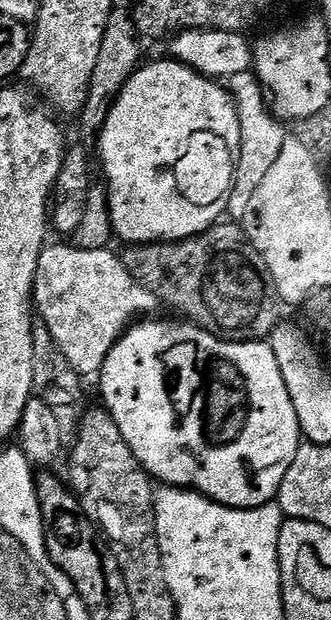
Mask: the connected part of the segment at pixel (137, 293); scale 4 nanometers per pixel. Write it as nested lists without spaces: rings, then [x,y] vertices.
[[[64,243],[45,246],[38,257],[36,284],[32,286],[34,307],[39,320],[50,329],[50,335],[62,353],[66,353],[66,361],[74,365],[81,377],[96,377],[104,367],[110,349],[114,349],[130,325],[158,307],[158,301],[128,272],[123,258],[115,255],[115,250],[87,251]]]

